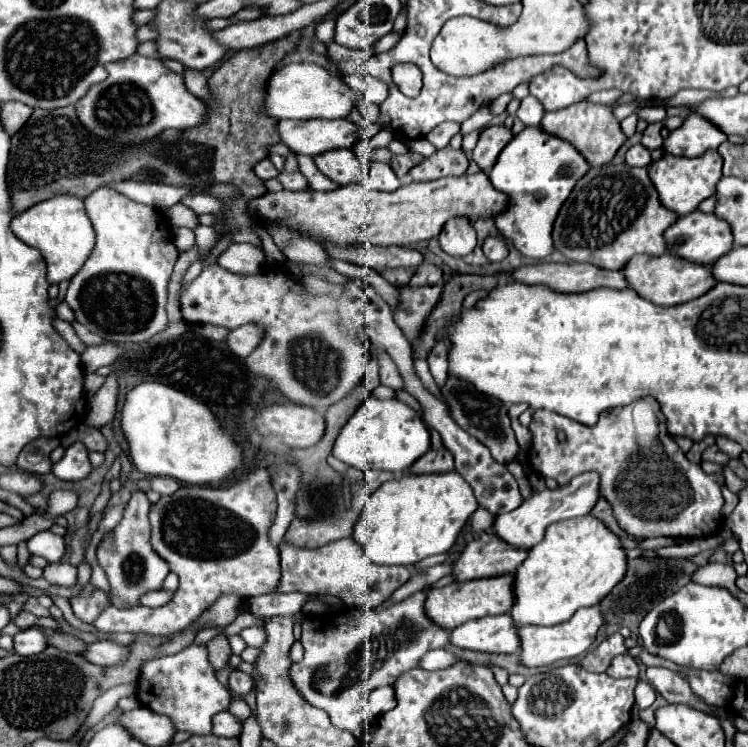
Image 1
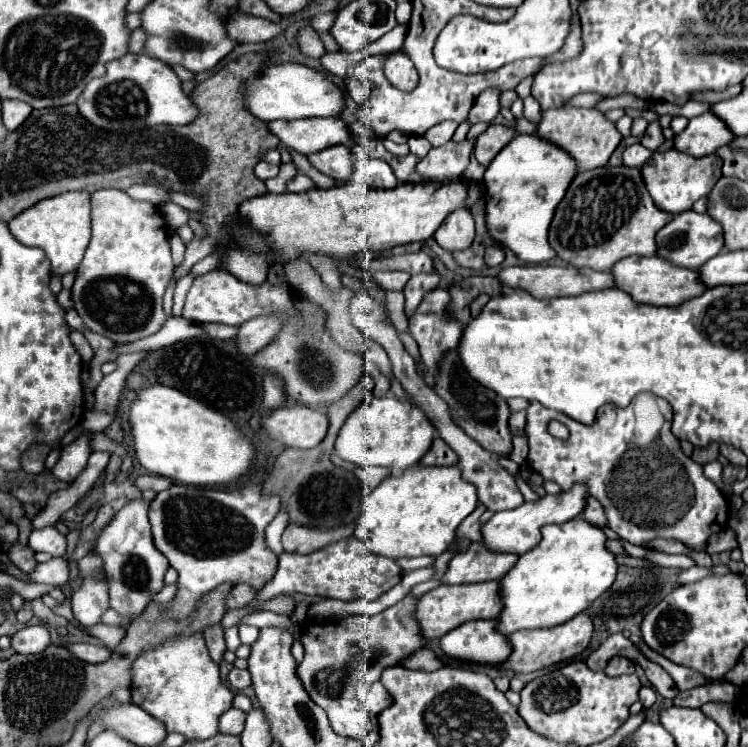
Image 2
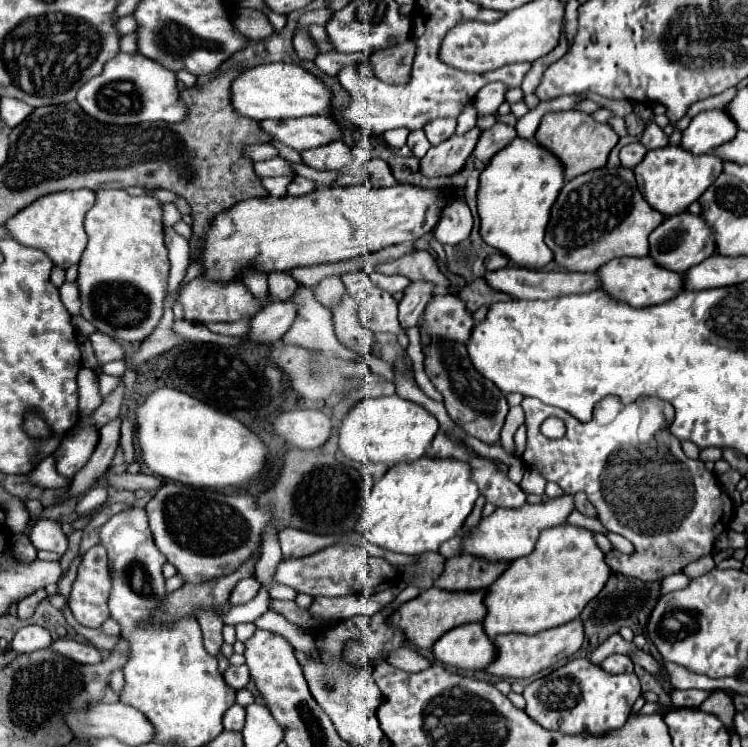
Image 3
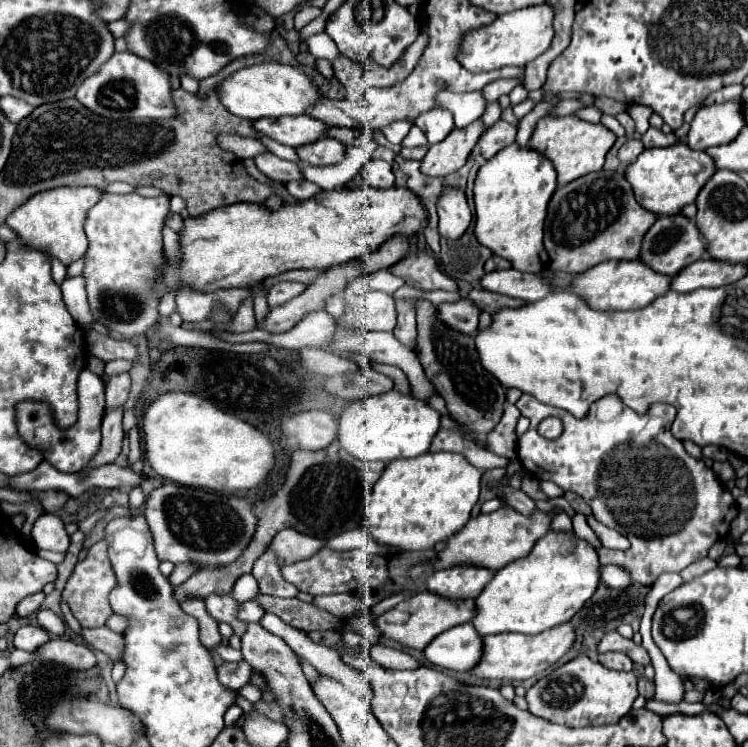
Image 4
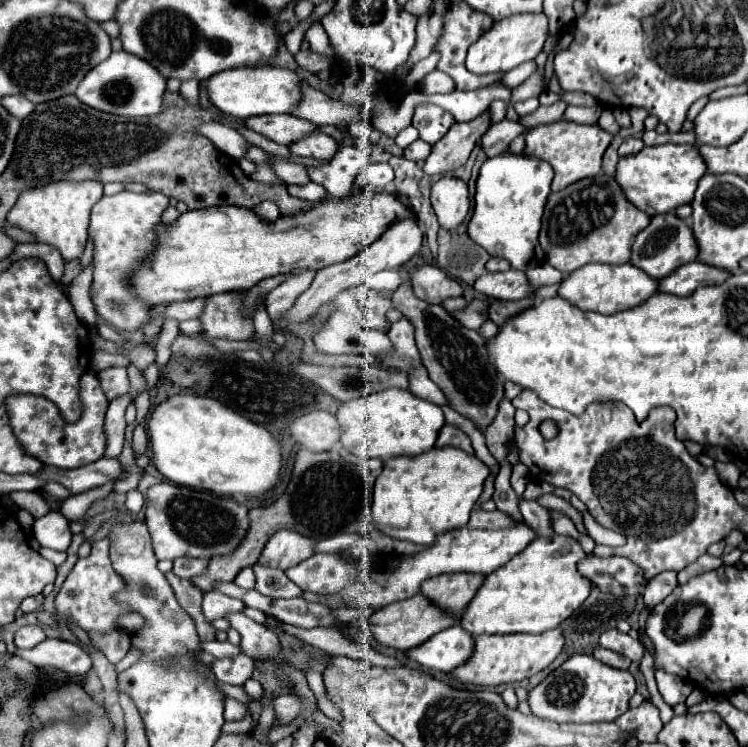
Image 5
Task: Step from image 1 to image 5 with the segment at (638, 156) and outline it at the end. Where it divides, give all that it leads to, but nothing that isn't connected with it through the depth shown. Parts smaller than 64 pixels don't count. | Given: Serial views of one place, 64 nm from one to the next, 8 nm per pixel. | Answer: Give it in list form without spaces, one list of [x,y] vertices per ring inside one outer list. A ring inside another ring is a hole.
[[[626,138],[622,144],[620,144],[620,148],[618,148],[618,154],[620,154],[620,158],[624,158],[624,156],[632,156],[632,154],[636,154],[636,152],[640,152],[644,148],[644,142],[640,140],[640,138]]]

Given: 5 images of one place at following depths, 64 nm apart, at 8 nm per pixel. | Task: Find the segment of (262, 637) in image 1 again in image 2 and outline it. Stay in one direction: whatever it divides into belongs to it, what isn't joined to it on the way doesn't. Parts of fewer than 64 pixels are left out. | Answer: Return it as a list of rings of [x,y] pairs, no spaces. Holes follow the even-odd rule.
[[[239,626],[238,627],[239,637],[244,644],[254,644],[258,640],[258,634],[260,630],[256,627],[250,626]]]

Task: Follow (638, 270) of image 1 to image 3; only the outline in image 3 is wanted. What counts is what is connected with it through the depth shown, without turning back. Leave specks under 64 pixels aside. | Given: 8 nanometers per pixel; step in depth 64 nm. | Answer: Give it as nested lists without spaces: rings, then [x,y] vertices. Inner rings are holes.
[[[650,256],[646,258],[616,258],[608,264],[604,264],[596,274],[600,274],[602,290],[612,294],[616,300],[624,300],[634,308],[664,304],[672,298],[676,298],[680,292],[684,292],[684,274],[676,274],[672,270],[664,270],[662,266],[656,266]]]

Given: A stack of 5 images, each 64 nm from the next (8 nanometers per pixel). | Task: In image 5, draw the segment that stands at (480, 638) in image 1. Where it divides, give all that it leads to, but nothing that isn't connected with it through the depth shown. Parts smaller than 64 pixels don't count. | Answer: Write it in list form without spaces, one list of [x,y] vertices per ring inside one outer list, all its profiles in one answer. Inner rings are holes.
[[[454,624],[434,634],[430,640],[420,644],[418,648],[408,650],[406,654],[410,660],[418,662],[422,668],[450,672],[456,666],[462,666],[464,658],[470,658],[472,634],[466,634],[466,630],[460,624]]]

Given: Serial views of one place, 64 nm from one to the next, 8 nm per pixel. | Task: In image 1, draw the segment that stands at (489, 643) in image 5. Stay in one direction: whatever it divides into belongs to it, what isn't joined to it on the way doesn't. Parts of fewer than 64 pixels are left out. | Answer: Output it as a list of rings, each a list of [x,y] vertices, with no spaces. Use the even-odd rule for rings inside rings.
[[[600,606],[580,608],[568,622],[556,626],[522,626],[520,628],[520,662],[526,668],[544,668],[558,660],[576,658],[588,650],[594,642],[598,628],[604,624],[604,616],[600,614]]]

